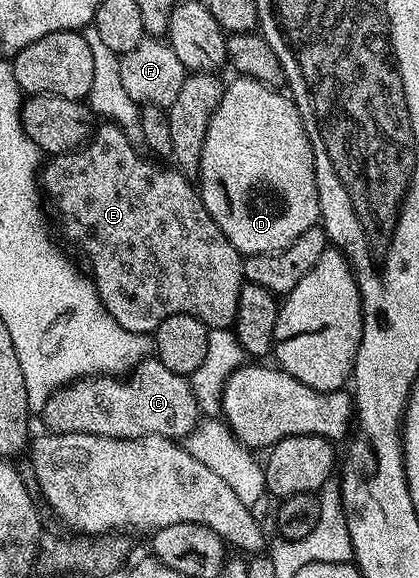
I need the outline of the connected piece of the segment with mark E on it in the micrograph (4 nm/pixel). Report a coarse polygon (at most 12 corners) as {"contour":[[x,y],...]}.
{"contour":[[105,120],[44,163],[127,332],[232,327],[243,256]]}

